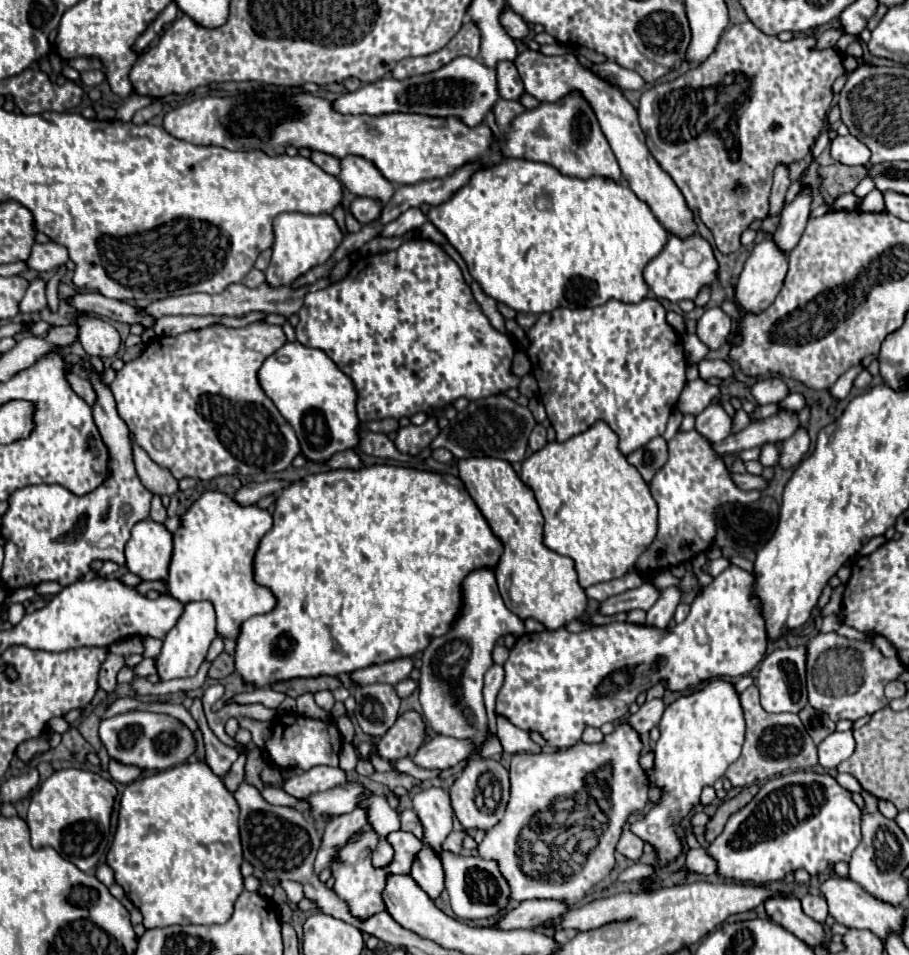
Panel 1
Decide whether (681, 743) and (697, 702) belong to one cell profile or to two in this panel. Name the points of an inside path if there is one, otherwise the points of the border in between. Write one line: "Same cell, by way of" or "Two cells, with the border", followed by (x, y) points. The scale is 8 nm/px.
Same cell, by way of (695, 729)

